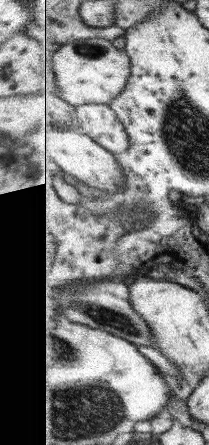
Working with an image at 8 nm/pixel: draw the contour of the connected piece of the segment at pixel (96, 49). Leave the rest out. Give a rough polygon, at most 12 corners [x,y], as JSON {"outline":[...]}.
{"outline":[[107,39],[75,40],[53,54],[58,96],[109,104],[131,58]]}

